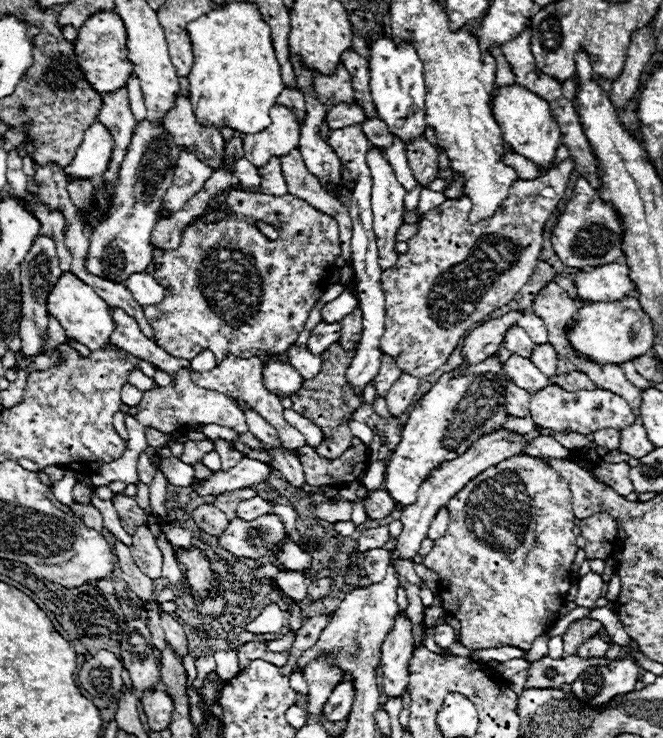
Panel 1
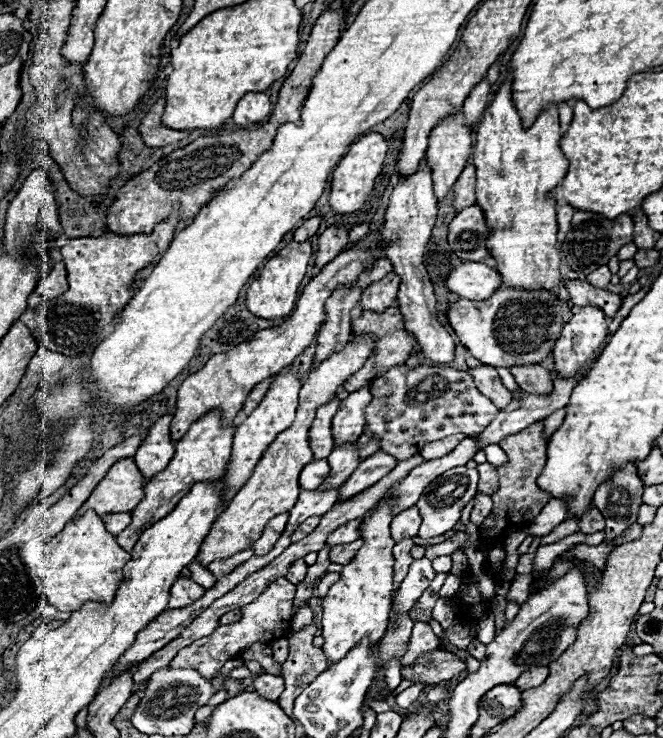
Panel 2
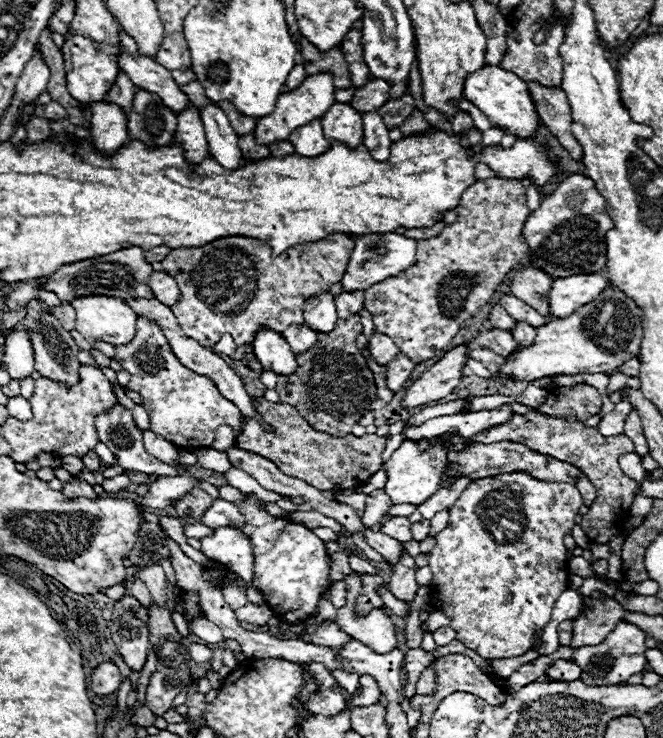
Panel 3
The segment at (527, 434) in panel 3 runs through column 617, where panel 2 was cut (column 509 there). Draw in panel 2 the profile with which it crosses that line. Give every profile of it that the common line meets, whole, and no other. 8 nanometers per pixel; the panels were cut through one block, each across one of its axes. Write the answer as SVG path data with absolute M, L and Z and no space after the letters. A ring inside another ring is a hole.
M538 420L536 424L530 424L522 432L506 436L500 442L500 448L508 456L508 462L498 466L498 470L496 470L498 472L498 490L492 494L492 500L494 500L492 516L496 522L494 522L494 528L486 530L488 540L498 540L504 534L510 534L510 532L522 528L524 524L532 522L540 514L540 510L552 500L552 494L540 490L536 484L536 480L546 464L546 446L548 446L548 438L542 436L542 430L544 430L544 424L542 424L542 420Z

